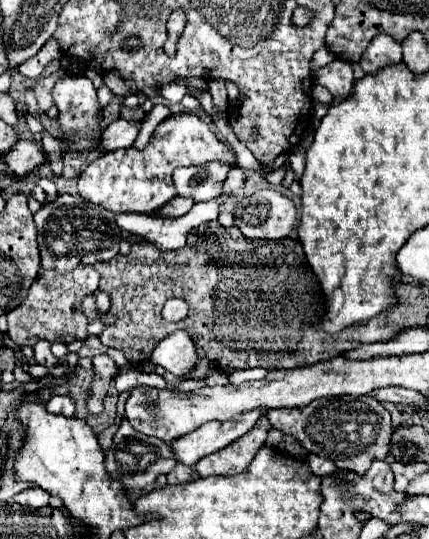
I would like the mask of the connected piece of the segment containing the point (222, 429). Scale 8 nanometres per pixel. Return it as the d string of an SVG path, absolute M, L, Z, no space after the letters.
M255 410L255 412L239 414L227 422L207 422L205 426L197 428L195 432L171 442L177 462L193 466L203 456L209 456L209 454L229 446L231 442L245 436L263 414L267 414L267 412Z

